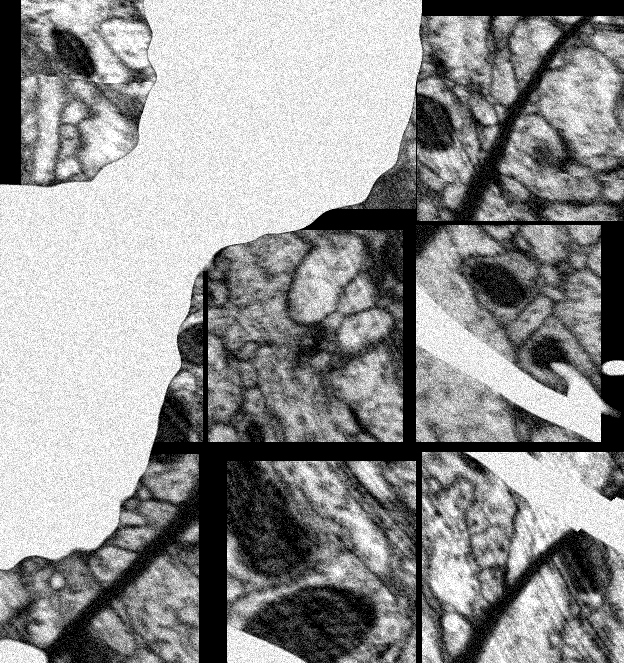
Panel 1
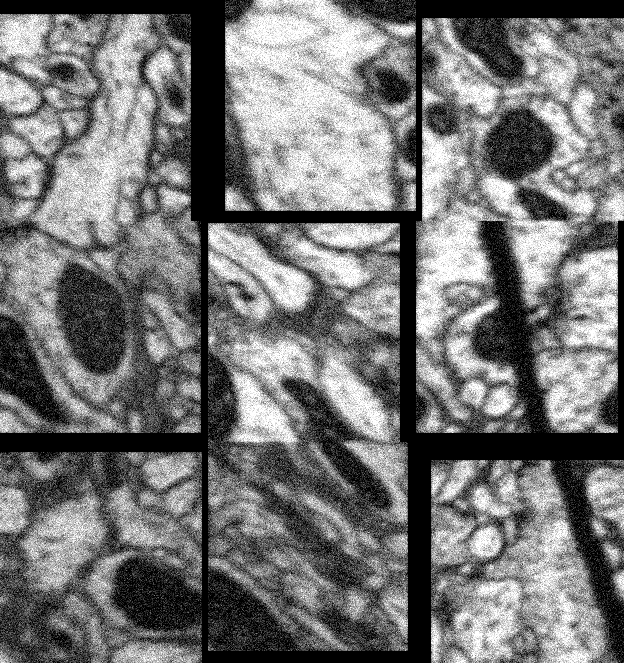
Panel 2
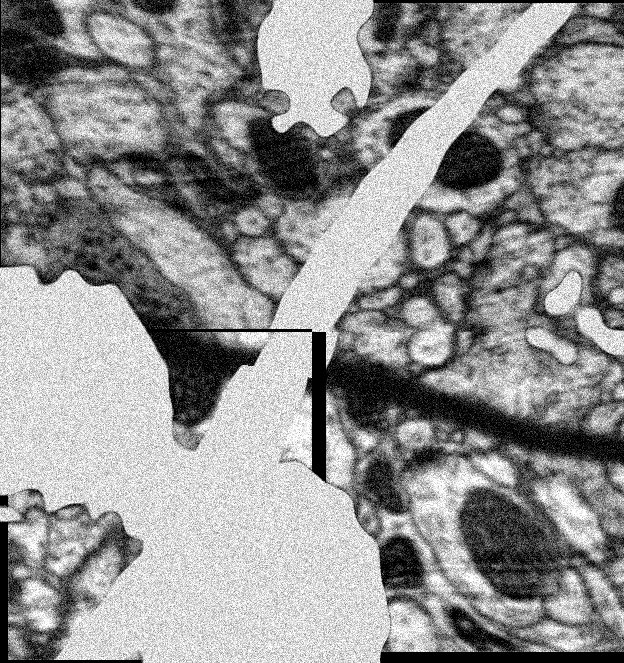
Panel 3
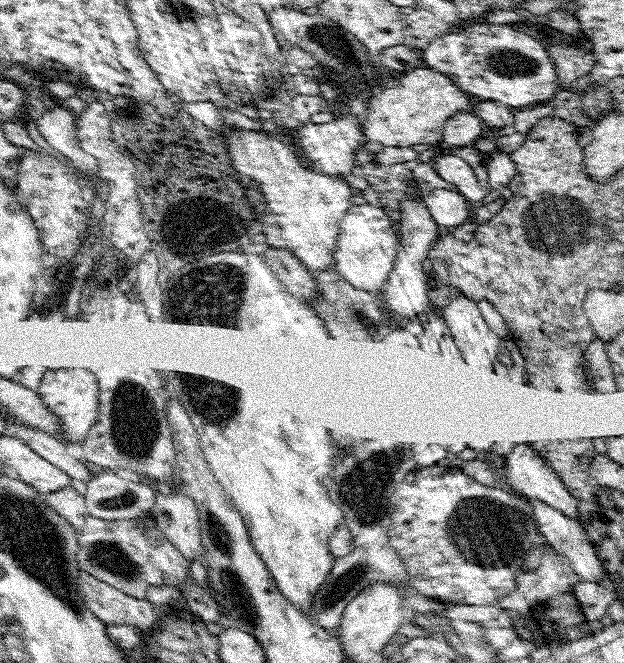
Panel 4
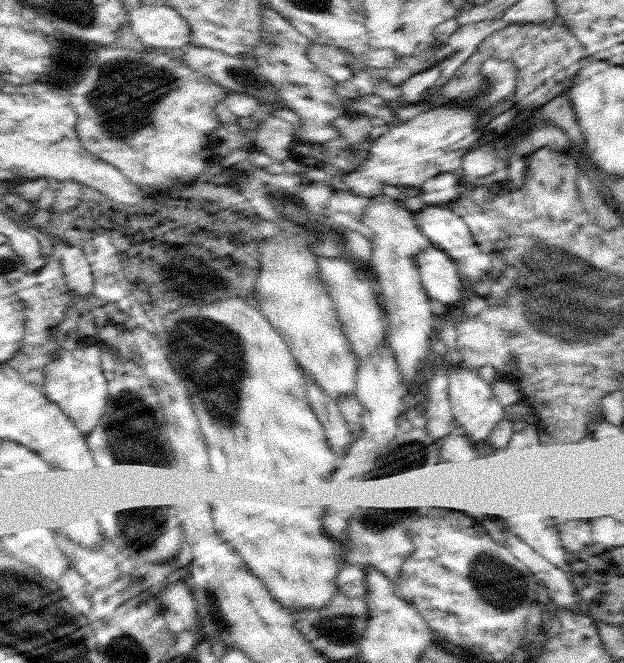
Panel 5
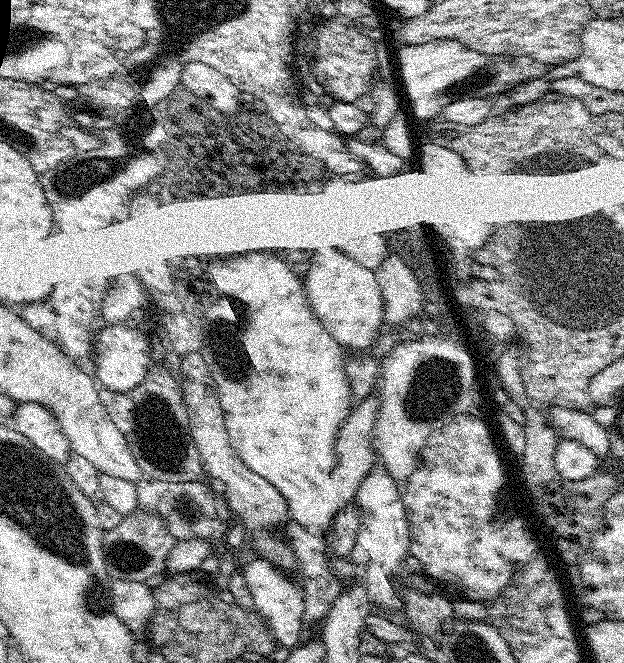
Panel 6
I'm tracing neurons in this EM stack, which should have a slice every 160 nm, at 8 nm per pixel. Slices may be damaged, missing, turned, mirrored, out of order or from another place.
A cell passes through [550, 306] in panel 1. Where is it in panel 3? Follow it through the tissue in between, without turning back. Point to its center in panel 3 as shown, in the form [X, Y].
[419, 434]

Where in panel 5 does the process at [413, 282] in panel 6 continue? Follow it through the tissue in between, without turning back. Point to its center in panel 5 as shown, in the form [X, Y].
[380, 389]

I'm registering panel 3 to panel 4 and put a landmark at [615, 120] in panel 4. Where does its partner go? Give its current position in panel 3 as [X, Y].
[580, 209]

